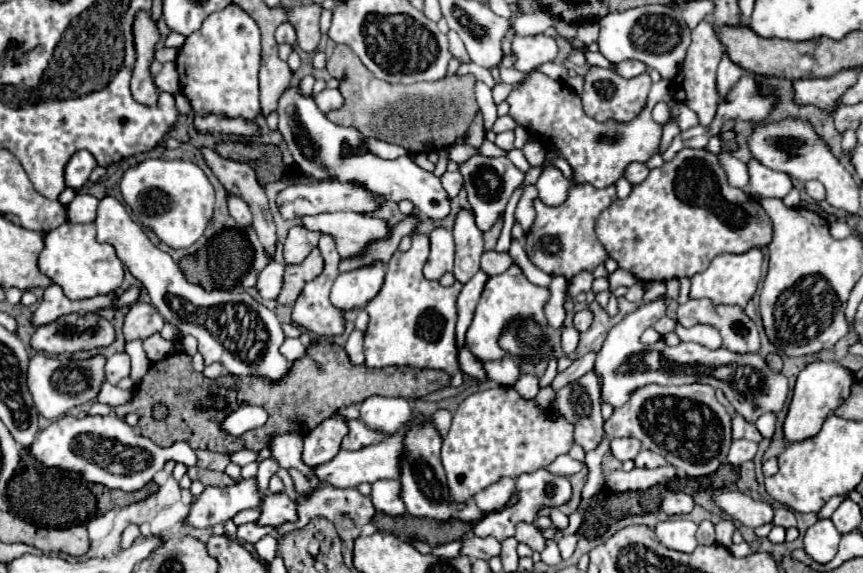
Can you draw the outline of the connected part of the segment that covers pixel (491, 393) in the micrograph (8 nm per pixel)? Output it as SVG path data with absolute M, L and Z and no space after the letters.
M501 385L495 389L485 389L479 393L469 395L457 411L453 413L453 423L449 433L443 439L443 451L441 461L447 473L449 489L455 501L467 501L475 493L483 491L487 485L499 481L501 477L519 477L523 473L533 473L537 469L547 467L555 457L569 453L573 447L573 427L563 417L557 421L551 421L549 413L539 409L531 399L525 401L519 397L519 393L513 387Z

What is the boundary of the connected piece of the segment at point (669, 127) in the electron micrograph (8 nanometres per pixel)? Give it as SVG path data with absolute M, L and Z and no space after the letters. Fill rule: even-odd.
M669 119L669 123L663 127L663 139L661 139L661 151L665 151L671 143L671 139L679 135L679 125L675 123L675 119Z

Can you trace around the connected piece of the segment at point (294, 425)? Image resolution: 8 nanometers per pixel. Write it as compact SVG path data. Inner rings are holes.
M313 343L307 347L307 355L301 361L293 361L291 373L281 381L281 383L271 383L261 377L219 377L215 381L207 379L203 373L193 371L191 367L191 357L185 353L173 353L171 357L151 363L147 375L141 379L137 385L133 397L125 405L117 405L115 413L123 419L127 413L137 413L139 415L139 427L143 437L151 439L159 447L171 447L171 443L185 441L193 449L209 449L209 451L219 451L219 453L233 453L239 449L251 449L259 451L267 447L267 437L273 433L299 433L307 435L315 425L319 425L323 419L329 419L335 409L351 403L361 403L371 395L383 395L383 397L405 397L405 399L419 399L425 397L433 391L439 391L451 383L451 375L445 371L433 371L433 369L415 369L415 367L395 367L395 369L369 369L365 365L353 365L349 363L349 357L343 347L335 343ZM153 405L163 405L167 409L167 417L163 419L153 419ZM241 405L259 405L267 411L269 419L263 427L251 429L239 437L233 437L225 431L219 431L217 419L223 419L229 411L241 407Z

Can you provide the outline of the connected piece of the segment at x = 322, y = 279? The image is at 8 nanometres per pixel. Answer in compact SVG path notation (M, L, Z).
M321 235L321 241L319 241L319 251L323 255L323 261L325 261L325 267L323 271L311 281L311 283L305 283L303 291L299 293L299 297L295 299L293 303L293 313L291 313L291 321L299 327L305 327L307 331L319 335L319 337L335 337L335 335L341 335L345 331L345 311L339 311L331 301L329 301L329 291L331 291L331 285L333 281L337 279L339 275L339 253L335 249L335 243L333 243L333 237L329 235Z

